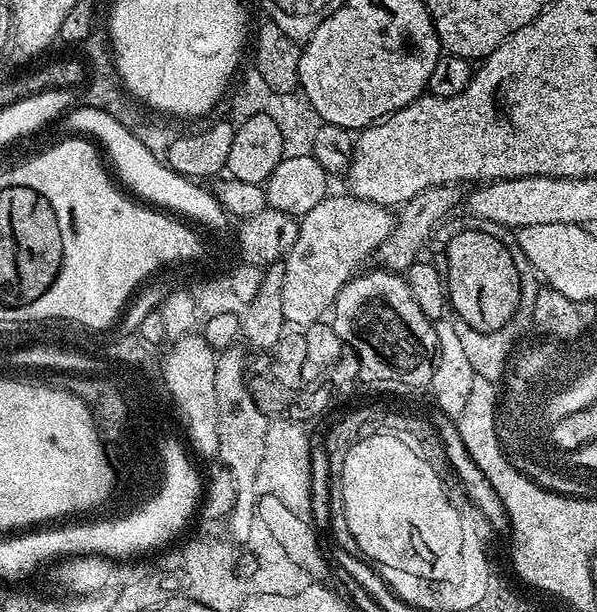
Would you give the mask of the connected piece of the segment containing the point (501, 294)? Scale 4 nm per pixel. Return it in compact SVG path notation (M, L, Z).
M470 229L467 233L458 233L446 245L446 269L444 265L444 280L448 294L448 305L453 315L466 317L471 327L477 329L490 327L492 331L505 330L506 320L515 310L517 301L522 301L522 281L518 278L518 265L510 254L510 249L498 237L490 233L477 233Z

